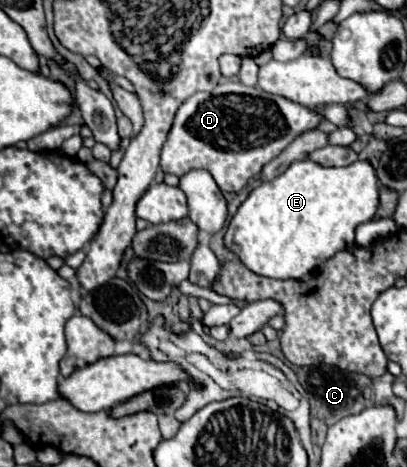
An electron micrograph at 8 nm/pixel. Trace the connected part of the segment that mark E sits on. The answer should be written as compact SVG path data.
M310 159L294 161L282 175L264 181L250 191L246 201L230 219L224 245L256 275L272 279L304 279L326 259L354 245L354 229L374 217L378 207L378 179L368 161L356 161L346 167L322 167Z

